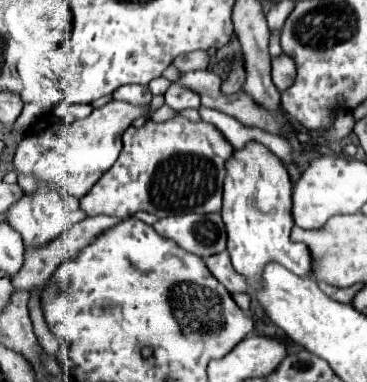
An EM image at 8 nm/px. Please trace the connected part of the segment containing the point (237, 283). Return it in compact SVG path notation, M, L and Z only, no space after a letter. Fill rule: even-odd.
M221 252L221 254L215 254L211 258L205 260L207 268L211 270L211 274L231 292L245 292L245 294L251 294L251 288L247 284L247 280L231 266L231 260L229 260L229 254L227 252Z

